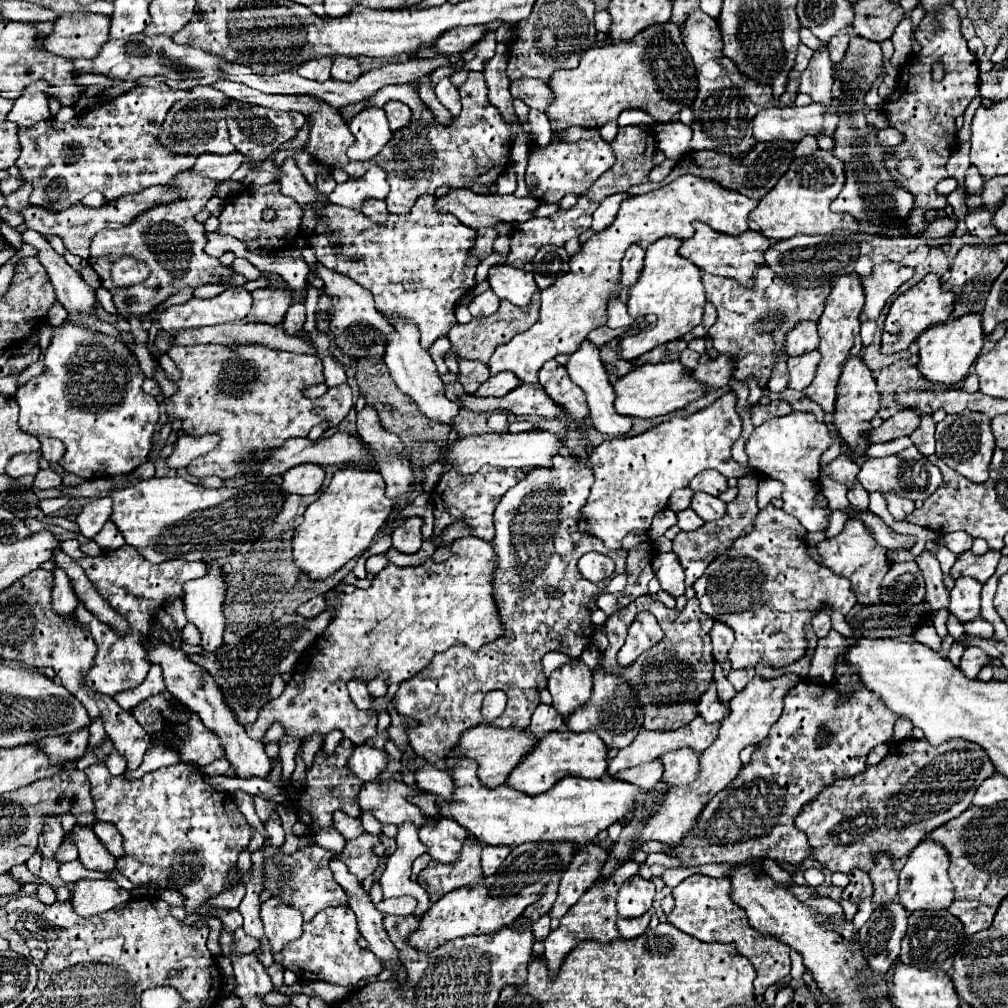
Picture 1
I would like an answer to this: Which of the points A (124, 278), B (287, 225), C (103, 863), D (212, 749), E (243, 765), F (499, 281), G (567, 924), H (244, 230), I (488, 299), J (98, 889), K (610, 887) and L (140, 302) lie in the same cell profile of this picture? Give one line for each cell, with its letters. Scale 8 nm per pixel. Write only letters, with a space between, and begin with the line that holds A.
A
B H
C
D
E
F
G K
I
J
L

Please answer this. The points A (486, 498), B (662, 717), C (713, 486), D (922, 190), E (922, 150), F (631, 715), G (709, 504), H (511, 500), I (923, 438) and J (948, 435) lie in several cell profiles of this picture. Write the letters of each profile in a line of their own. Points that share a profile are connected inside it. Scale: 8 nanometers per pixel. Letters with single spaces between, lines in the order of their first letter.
A
B
C
D E
F
G
H
I
J

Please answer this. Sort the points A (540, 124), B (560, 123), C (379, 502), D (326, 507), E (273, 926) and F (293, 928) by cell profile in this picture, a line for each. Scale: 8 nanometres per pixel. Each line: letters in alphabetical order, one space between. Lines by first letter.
A
B
C D
E F

